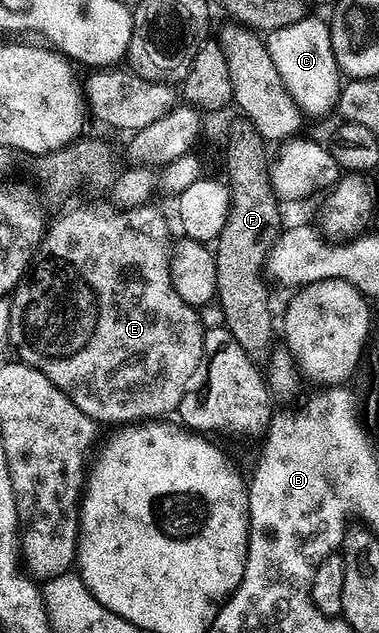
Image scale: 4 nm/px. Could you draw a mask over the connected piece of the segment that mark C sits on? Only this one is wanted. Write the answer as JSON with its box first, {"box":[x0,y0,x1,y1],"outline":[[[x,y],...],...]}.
{"box":[266,17,342,116],"outline":[[[309,17],[298,21],[294,25],[290,25],[286,29],[278,29],[271,32],[267,36],[266,42],[268,52],[274,61],[274,65],[278,65],[278,73],[282,77],[282,81],[286,85],[286,89],[290,93],[290,97],[299,105],[301,112],[305,116],[308,115],[328,115],[337,110],[340,102],[340,88],[342,86],[342,72],[338,61],[334,57],[334,45],[332,38],[328,32],[329,24],[324,23],[315,17]]]}

